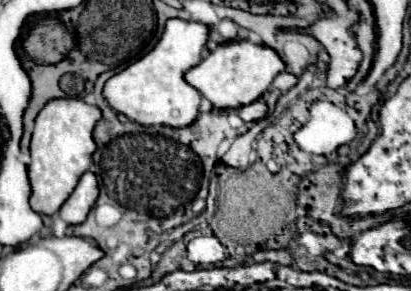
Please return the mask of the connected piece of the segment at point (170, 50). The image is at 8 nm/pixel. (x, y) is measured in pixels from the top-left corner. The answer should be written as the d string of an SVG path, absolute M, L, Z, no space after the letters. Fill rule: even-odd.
M170 18L158 44L138 62L114 74L104 84L104 98L116 112L124 114L126 118L142 126L156 126L156 124L166 124L172 128L190 126L198 118L200 92L184 80L184 72L202 60L208 36L210 36L210 26L204 22Z

